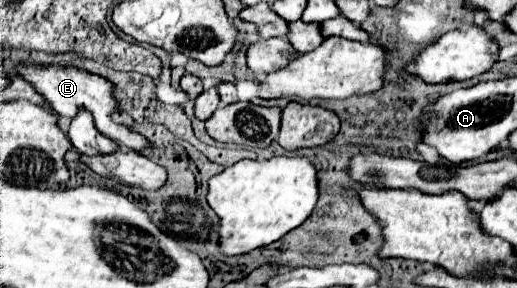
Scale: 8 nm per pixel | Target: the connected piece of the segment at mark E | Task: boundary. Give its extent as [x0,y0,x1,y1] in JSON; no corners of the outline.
[20,61,150,151]

